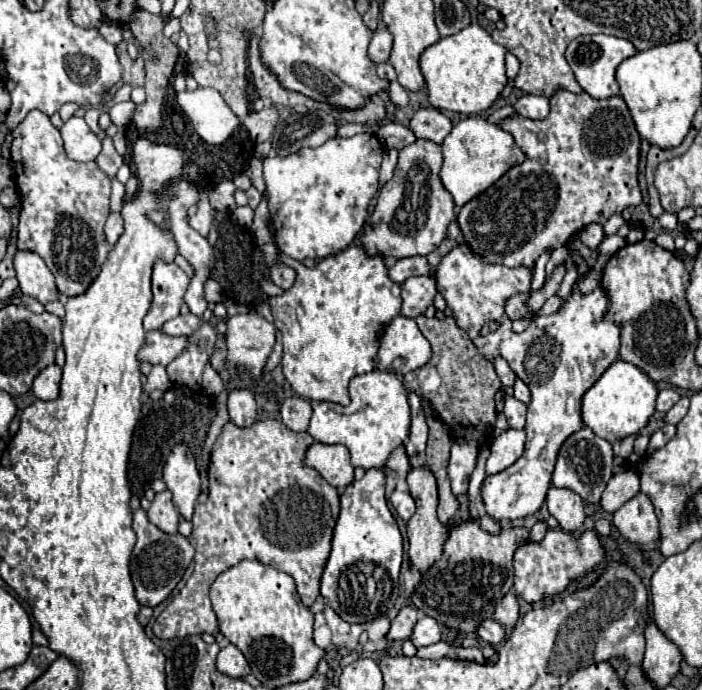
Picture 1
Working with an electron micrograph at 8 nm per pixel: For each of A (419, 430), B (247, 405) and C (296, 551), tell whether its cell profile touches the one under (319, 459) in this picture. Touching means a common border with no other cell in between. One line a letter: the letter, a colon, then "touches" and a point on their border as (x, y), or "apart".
A: apart
B: apart
C: touches (317, 470)

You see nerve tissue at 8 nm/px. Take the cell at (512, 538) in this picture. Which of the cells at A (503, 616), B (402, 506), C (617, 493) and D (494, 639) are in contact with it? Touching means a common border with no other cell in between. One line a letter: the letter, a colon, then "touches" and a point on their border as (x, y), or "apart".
A: touches (499, 601)
B: apart
C: apart
D: touches (481, 621)

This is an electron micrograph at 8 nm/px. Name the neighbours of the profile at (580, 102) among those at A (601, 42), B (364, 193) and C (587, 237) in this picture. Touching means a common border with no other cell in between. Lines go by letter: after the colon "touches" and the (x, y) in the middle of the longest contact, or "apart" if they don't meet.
A: touches (598, 99)
B: apart
C: touches (590, 223)

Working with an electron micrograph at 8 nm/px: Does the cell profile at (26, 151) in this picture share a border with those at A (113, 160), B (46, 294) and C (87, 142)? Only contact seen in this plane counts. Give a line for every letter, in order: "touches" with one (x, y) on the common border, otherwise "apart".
A: touches (102, 170)
B: touches (47, 267)
C: touches (67, 154)

